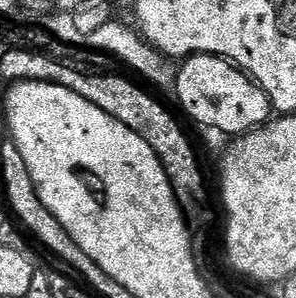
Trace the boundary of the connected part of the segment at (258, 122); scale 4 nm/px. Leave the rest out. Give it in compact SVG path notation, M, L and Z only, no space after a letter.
M190 55L175 71L175 88L181 107L197 123L222 131L228 137L248 135L270 122L274 114L269 94L246 72L220 55Z

